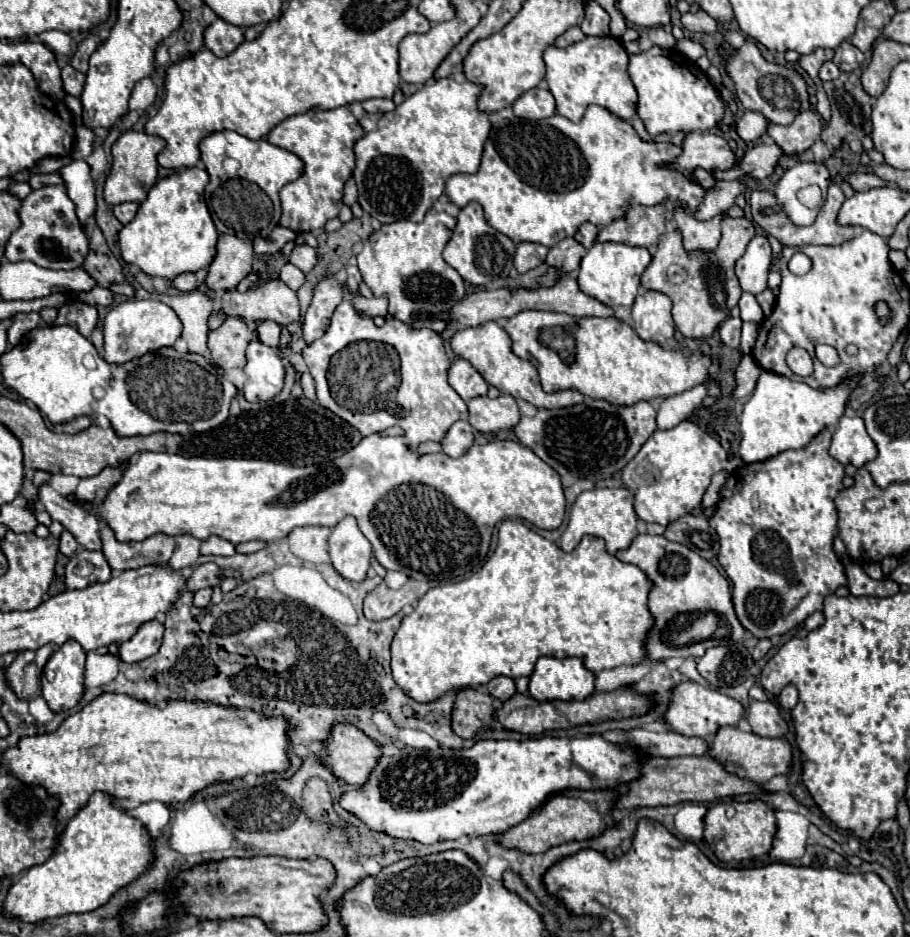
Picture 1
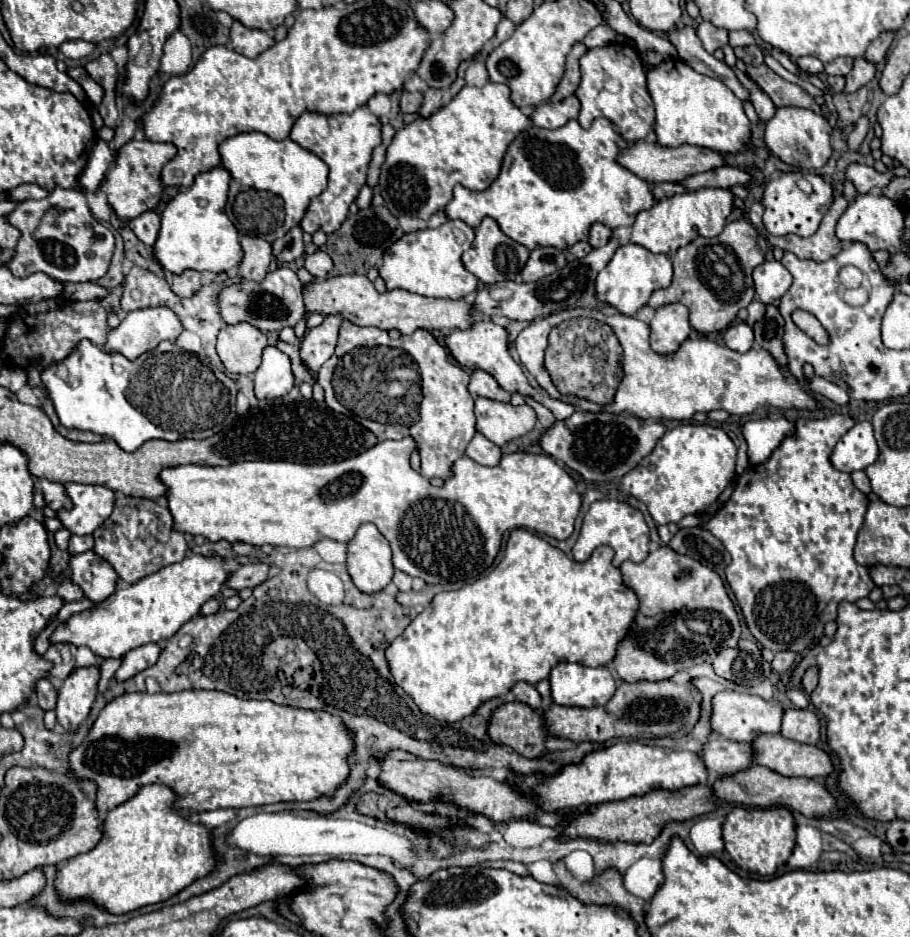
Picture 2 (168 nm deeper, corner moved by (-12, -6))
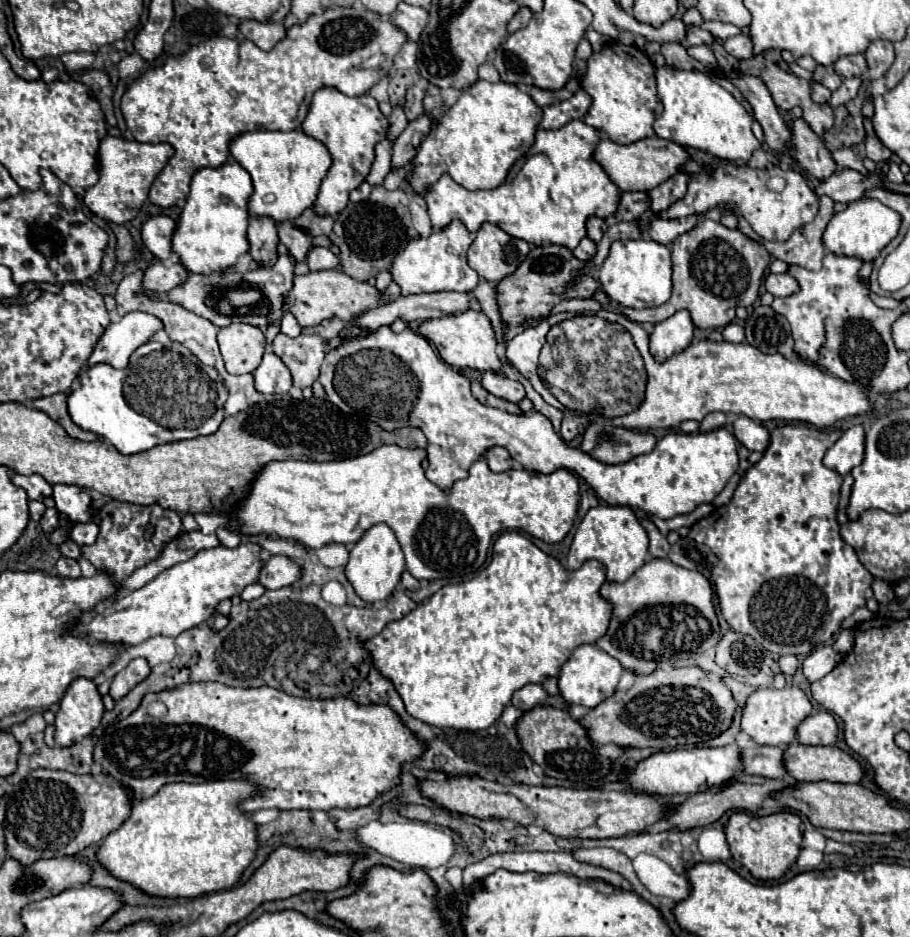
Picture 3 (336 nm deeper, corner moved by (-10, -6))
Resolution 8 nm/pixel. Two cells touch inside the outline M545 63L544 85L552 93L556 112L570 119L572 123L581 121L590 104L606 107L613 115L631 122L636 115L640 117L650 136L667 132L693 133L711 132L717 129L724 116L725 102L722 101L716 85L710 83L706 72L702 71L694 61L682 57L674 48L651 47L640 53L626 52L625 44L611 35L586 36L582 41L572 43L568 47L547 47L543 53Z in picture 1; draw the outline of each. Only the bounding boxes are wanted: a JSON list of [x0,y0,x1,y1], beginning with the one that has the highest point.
[[543,35,638,122],[629,46,726,136]]

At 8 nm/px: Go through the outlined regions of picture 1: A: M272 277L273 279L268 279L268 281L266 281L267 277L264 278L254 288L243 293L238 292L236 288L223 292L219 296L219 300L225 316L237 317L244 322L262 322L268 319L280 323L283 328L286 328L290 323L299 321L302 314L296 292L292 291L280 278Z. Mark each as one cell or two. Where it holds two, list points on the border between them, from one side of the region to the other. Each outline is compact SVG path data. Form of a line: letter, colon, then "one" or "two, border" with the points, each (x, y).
A: one

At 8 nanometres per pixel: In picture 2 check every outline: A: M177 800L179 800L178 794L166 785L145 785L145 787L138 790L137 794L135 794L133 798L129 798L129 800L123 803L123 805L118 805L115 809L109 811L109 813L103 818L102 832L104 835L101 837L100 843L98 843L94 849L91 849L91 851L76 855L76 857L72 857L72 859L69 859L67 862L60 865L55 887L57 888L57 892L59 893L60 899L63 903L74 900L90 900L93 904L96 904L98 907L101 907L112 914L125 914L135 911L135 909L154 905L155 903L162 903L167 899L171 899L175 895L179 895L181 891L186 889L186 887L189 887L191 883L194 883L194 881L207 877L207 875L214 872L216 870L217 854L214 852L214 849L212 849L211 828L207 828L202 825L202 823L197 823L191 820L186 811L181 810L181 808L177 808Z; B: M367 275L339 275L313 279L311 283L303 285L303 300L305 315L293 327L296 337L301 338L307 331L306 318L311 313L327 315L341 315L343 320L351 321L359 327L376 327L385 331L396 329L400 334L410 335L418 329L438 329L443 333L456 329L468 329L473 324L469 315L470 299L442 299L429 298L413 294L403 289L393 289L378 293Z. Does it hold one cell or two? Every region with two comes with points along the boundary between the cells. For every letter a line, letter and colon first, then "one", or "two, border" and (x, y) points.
A: one
B: one

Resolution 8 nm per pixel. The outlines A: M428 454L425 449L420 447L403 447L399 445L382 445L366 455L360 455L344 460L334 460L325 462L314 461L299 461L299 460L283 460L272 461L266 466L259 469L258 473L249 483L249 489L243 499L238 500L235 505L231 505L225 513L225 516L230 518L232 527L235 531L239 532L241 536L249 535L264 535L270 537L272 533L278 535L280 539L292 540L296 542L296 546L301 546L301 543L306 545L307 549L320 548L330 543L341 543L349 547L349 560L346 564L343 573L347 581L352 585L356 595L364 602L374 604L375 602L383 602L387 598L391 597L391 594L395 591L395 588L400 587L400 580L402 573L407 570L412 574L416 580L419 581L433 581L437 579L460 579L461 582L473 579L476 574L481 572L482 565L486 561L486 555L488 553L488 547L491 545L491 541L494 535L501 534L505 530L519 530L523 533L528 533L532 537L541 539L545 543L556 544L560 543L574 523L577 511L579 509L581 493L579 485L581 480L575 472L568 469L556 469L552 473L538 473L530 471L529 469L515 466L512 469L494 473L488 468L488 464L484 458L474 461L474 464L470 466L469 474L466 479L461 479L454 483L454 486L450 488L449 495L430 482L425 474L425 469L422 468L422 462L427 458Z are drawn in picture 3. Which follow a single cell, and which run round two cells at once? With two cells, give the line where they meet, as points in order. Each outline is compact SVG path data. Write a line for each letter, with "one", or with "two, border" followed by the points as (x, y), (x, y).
A: two, border (349, 547), (373, 524), (383, 522), (391, 530), (400, 547), (404, 557), (405, 569)

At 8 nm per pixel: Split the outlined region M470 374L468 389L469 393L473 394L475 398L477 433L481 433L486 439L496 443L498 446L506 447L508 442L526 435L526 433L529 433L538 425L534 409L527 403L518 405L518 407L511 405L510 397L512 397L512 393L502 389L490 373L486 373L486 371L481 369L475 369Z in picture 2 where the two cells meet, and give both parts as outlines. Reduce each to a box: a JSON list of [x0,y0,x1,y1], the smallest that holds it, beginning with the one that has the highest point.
[[468,369,512,402],[475,396,538,447]]

